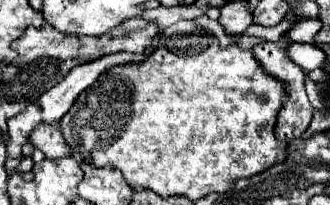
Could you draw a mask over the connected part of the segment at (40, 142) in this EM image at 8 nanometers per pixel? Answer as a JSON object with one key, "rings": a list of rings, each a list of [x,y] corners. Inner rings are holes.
{"rings":[[[38,124],[34,128],[34,132],[30,134],[30,140],[36,148],[40,148],[46,158],[68,158],[72,156],[72,150],[68,148],[62,132],[60,132],[60,124]]]}

